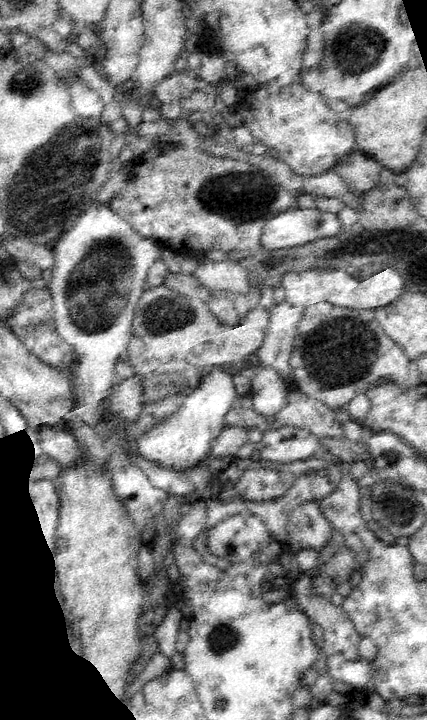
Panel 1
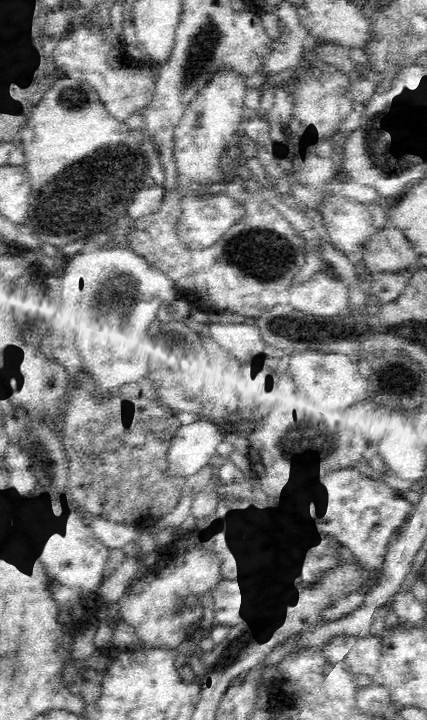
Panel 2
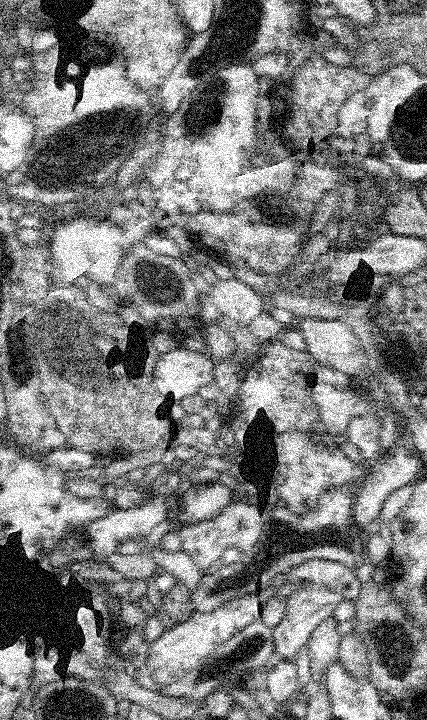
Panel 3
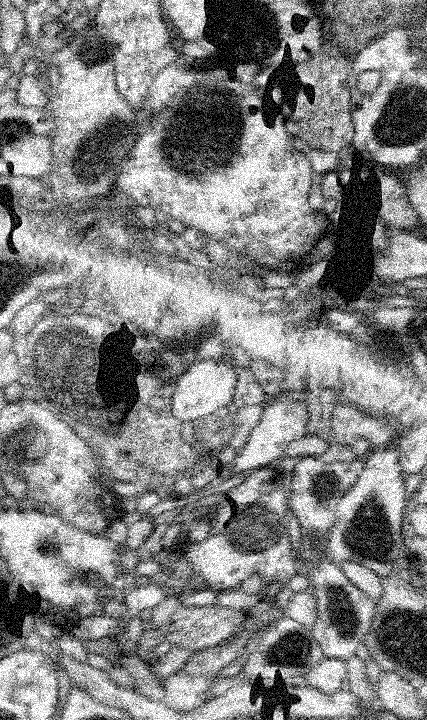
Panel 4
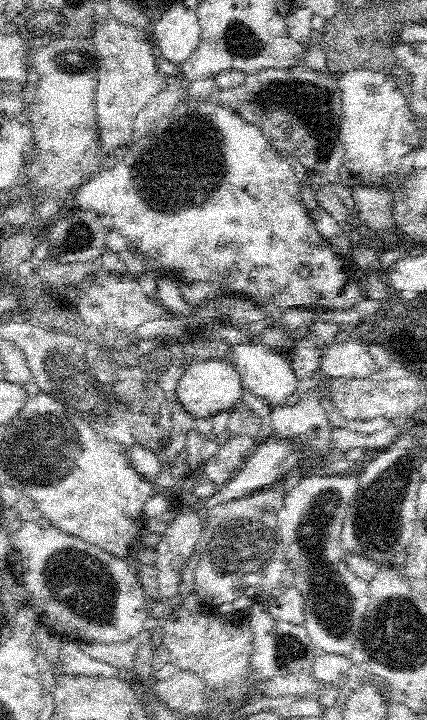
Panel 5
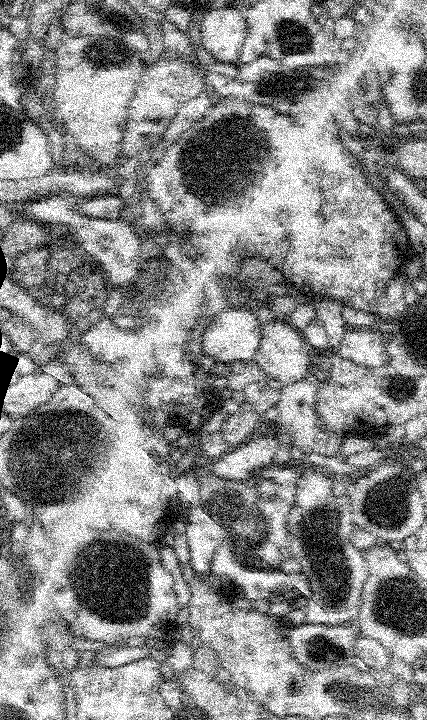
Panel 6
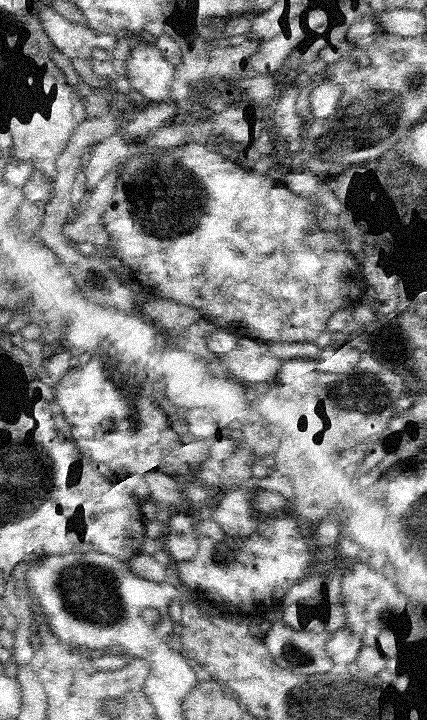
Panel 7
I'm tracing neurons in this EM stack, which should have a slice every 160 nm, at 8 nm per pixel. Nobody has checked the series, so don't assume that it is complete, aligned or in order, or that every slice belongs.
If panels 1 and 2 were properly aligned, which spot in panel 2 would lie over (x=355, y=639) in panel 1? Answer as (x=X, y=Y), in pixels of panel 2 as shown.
(x=251, y=716)

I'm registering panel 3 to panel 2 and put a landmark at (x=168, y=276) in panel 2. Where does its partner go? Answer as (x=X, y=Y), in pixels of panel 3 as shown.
(x=178, y=216)

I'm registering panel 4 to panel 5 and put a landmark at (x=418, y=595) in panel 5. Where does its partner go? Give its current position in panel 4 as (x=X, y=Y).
(x=418, y=594)

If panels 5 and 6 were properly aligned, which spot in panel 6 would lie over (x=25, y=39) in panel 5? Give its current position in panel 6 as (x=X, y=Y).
(x=48, y=38)

